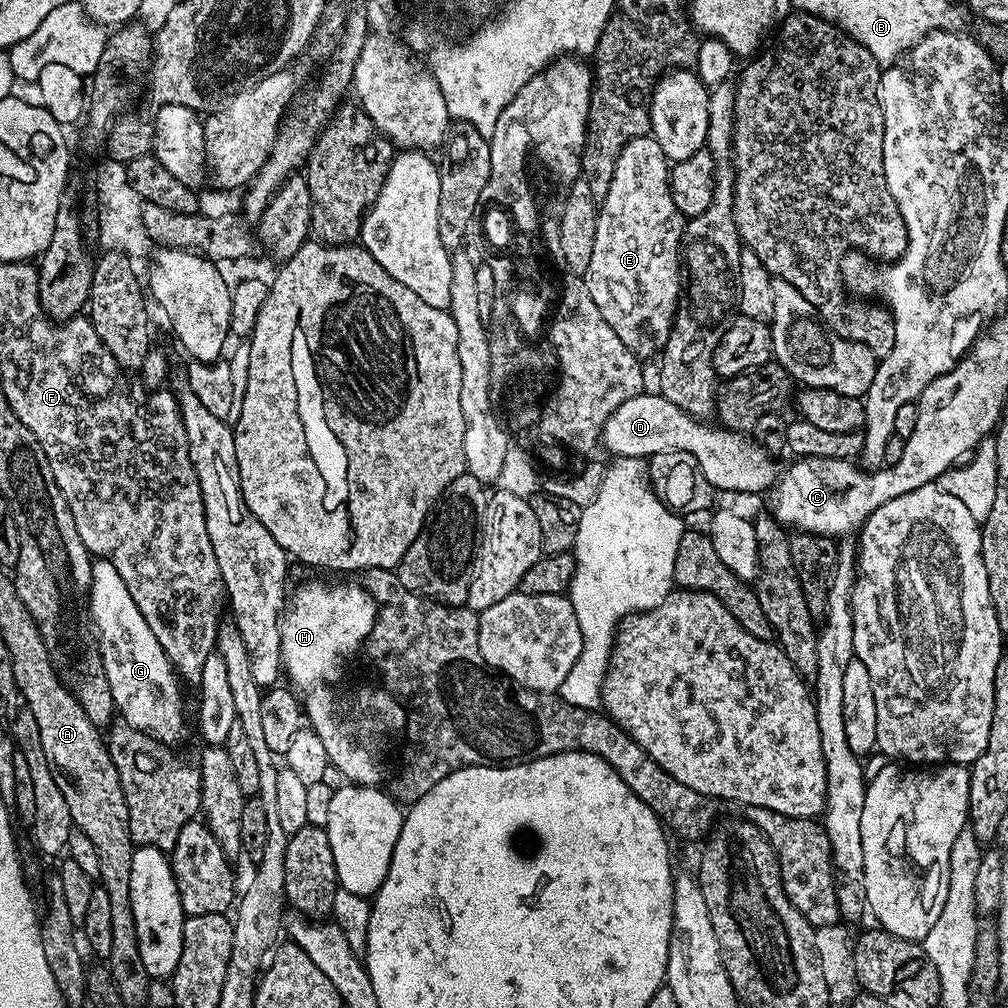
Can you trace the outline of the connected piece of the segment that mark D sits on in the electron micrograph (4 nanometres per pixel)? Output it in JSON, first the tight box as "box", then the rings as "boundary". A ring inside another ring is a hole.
{"box":[602,394,778,493],"boundary":[[[641,394],[622,402],[604,423],[602,448],[609,452],[609,457],[647,458],[663,452],[685,452],[696,459],[702,474],[706,474],[706,482],[710,482],[713,489],[767,493],[775,485],[778,479],[778,467],[772,461],[775,459],[751,435],[732,432],[729,428],[686,414],[665,396],[648,395]]]}

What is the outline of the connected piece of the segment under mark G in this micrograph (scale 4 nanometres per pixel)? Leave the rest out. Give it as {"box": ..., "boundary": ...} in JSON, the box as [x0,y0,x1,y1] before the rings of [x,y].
{"box":[86,560,184,746],"boundary":[[[109,560],[91,561],[92,581],[88,584],[86,612],[92,615],[96,627],[95,639],[100,645],[100,657],[110,682],[110,694],[123,723],[131,728],[155,736],[157,740],[172,746],[184,736],[184,704],[180,701],[181,683],[168,655],[162,650],[154,630],[146,622],[142,610],[134,602],[122,574],[114,570]]]}

